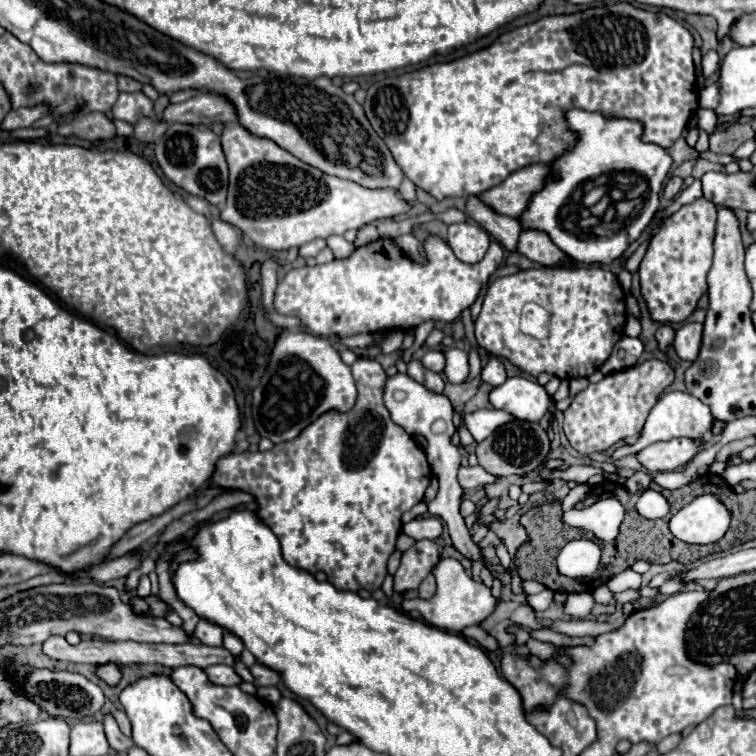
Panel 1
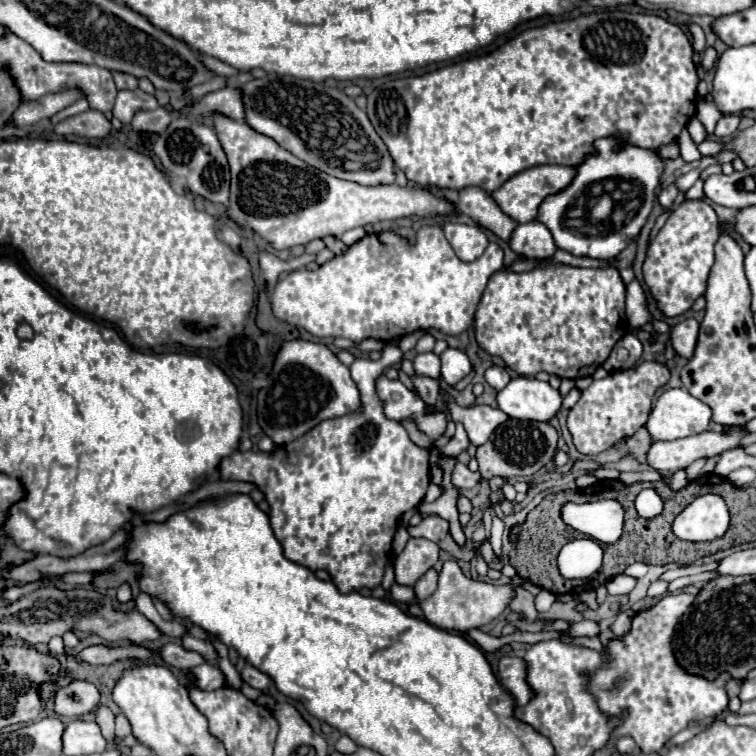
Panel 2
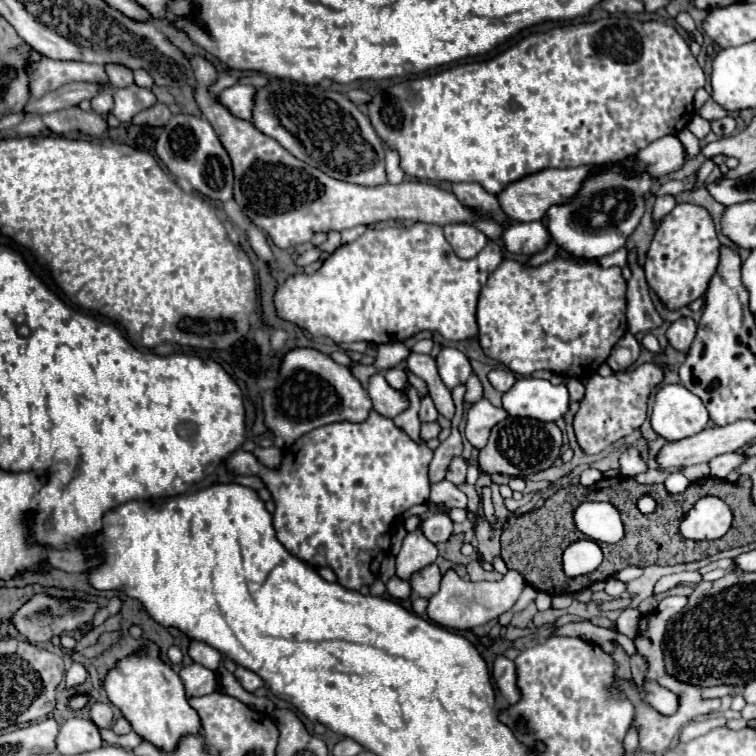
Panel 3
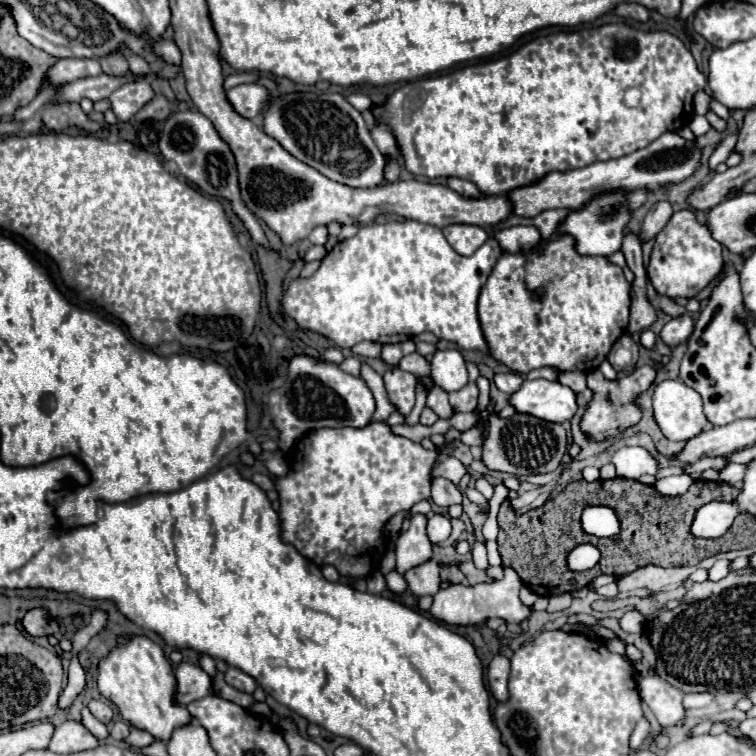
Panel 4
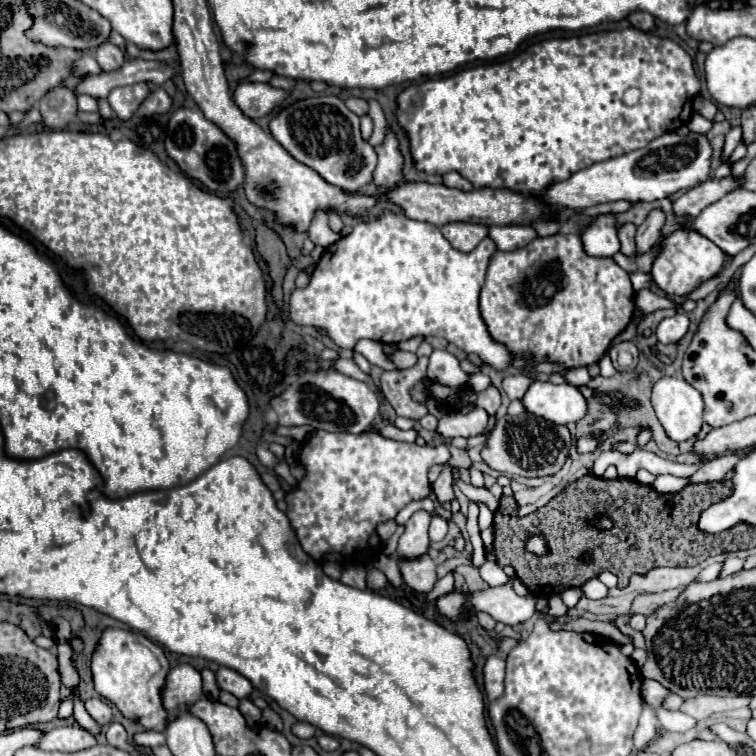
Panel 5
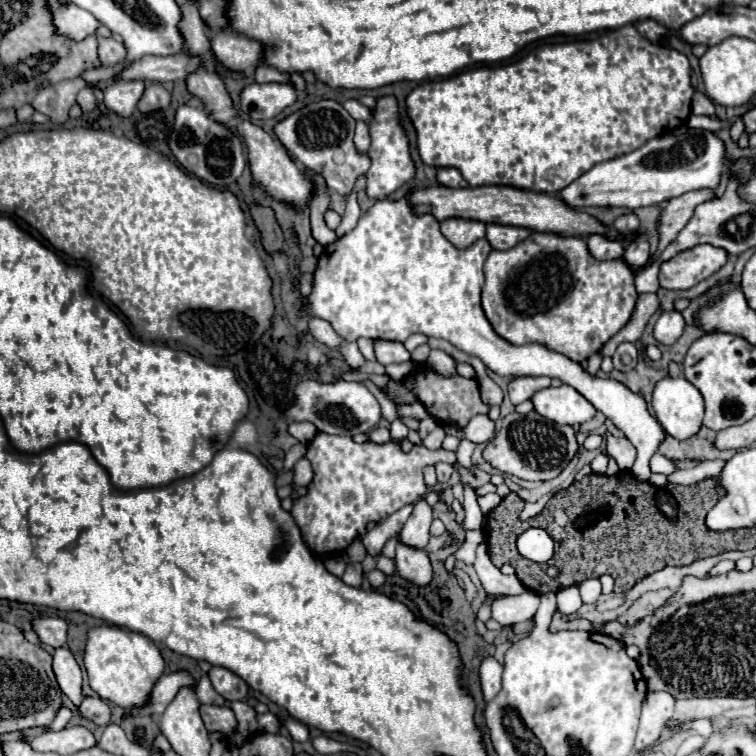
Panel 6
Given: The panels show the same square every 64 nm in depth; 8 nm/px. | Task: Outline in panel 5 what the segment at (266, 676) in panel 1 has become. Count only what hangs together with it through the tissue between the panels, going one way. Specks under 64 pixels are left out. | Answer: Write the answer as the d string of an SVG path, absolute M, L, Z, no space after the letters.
M224 666L216 672L216 682L218 682L218 686L220 686L222 690L232 692L232 694L238 696L238 698L248 698L250 692L254 690L248 678L244 678L244 676L238 674L236 670L224 668Z

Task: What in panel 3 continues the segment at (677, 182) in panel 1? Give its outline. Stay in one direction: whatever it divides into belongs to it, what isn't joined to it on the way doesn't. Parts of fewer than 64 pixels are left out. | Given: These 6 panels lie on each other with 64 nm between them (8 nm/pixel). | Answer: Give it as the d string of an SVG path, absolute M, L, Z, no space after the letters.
M658 196L656 198L656 204L654 204L654 220L662 220L672 208L676 206L676 198L674 196Z

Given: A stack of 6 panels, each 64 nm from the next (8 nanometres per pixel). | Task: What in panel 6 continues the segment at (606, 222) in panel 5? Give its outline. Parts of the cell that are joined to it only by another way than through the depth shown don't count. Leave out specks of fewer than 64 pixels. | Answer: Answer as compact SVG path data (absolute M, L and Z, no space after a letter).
M590 234L586 238L586 244L588 244L588 252L596 260L616 260L624 254L622 244L614 238L608 238L606 234Z

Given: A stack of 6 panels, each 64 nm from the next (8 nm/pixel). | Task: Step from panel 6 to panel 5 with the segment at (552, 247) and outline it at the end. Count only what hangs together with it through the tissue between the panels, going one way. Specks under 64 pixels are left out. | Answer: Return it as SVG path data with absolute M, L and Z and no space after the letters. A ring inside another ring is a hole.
M728 174L726 178L710 178L700 186L694 186L690 190L686 190L684 194L680 194L674 200L674 210L678 214L686 214L690 216L698 216L704 208L708 208L710 204L714 204L716 200L724 198L728 192L742 188L746 182L746 176L738 176L734 178L732 174ZM554 234L554 236L548 236L548 238L536 238L532 240L532 244L528 244L526 248L518 248L514 252L496 252L494 258L490 260L490 266L488 266L488 274L486 274L486 284L482 286L482 292L480 292L480 314L488 326L488 332L492 336L494 342L502 344L512 356L512 366L516 370L524 370L528 364L538 364L538 362L556 362L564 368L580 368L580 366L590 366L590 364L596 364L600 362L600 358L606 354L610 342L620 334L624 332L624 328L632 322L632 316L634 316L634 306L636 306L636 292L630 284L630 278L628 278L628 272L648 272L650 266L652 266L652 260L656 258L658 250L656 252L648 252L648 254L642 254L636 258L636 262L632 264L632 260L628 258L592 258L588 256L584 250L582 250L582 242L580 242L580 236L578 234ZM624 268L624 270L622 270ZM524 354L530 354L532 358L526 360Z

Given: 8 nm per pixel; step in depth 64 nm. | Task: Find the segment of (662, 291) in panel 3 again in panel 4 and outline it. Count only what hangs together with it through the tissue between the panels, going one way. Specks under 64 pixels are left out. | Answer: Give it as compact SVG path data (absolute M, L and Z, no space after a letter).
M684 208L674 212L664 230L656 236L646 272L658 294L690 300L720 274L722 264L722 246L712 238L710 228L696 218L694 210Z

